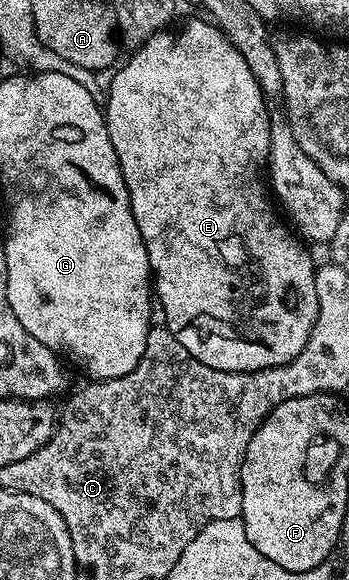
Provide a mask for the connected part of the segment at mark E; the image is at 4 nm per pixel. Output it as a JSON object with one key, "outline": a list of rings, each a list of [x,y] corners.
{"outline":[[[193,17],[182,25],[166,27],[160,33],[151,35],[142,45],[136,46],[130,52],[133,54],[130,55],[129,62],[114,75],[113,82],[107,85],[103,112],[111,147],[115,147],[115,155],[123,171],[123,183],[127,183],[131,215],[135,215],[135,223],[139,223],[139,235],[147,247],[155,301],[156,304],[157,301],[161,304],[161,313],[165,316],[164,328],[169,329],[171,335],[175,335],[175,339],[187,347],[189,354],[199,359],[199,363],[207,363],[207,367],[215,367],[215,371],[250,373],[291,363],[291,359],[303,351],[319,315],[319,295],[315,293],[313,254],[283,220],[267,184],[267,162],[271,147],[271,116],[269,117],[269,109],[265,106],[267,94],[255,79],[251,67],[247,67],[247,59],[243,59],[240,51],[225,38],[225,34],[212,20],[204,20]]]}

